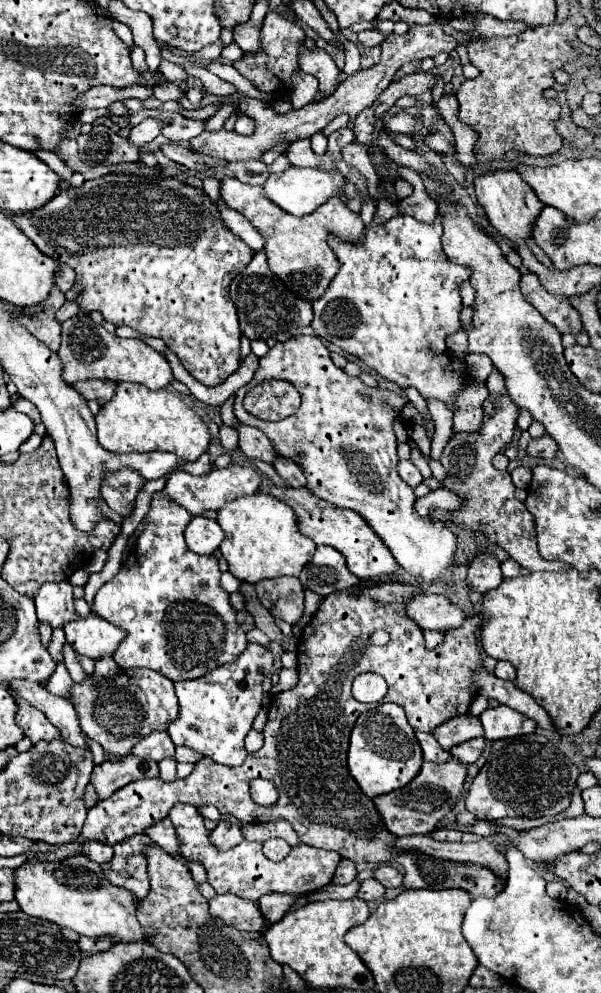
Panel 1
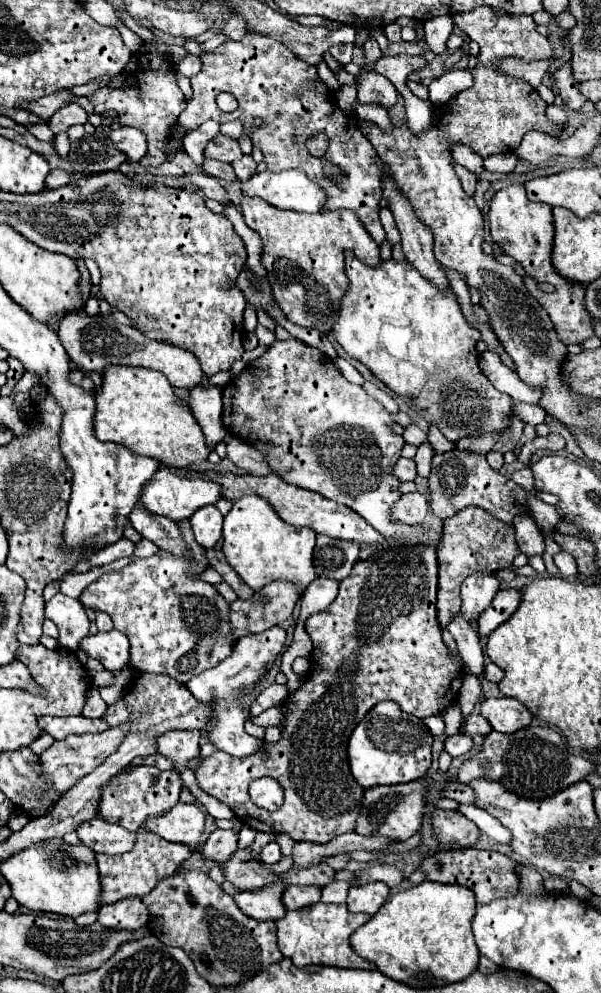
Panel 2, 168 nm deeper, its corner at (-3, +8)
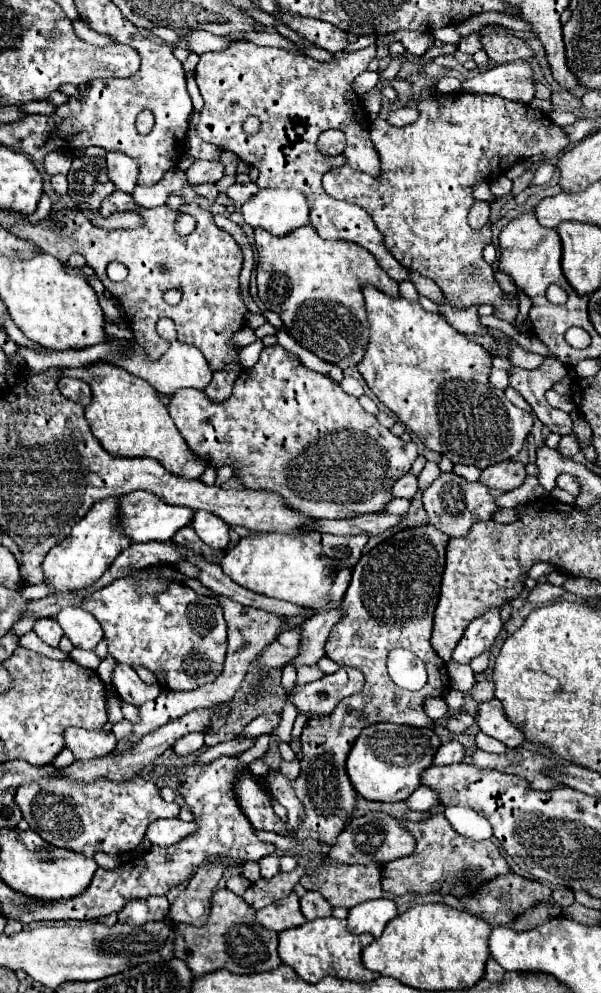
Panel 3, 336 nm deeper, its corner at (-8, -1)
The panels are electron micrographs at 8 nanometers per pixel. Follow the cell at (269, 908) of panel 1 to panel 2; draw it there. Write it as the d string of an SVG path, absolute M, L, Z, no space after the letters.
M289 885L283 893L283 903L287 909L303 909L317 903L319 899L321 899L321 887L315 885L307 885L307 887Z

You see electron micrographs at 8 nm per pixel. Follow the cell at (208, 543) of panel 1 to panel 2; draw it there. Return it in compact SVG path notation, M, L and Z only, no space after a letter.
M215 505L201 507L191 515L189 521L197 543L205 549L215 547L215 543L221 539L221 529L223 529L223 515L219 513L219 509Z

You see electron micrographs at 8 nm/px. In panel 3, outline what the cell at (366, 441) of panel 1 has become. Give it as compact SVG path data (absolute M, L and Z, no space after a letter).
M272 346L272 348L264 348L262 354L260 354L260 360L256 362L256 366L248 368L248 370L242 370L240 376L236 378L236 384L234 384L234 392L228 400L220 402L220 404L214 404L210 402L204 392L200 390L180 390L176 394L172 394L170 398L170 404L168 404L168 410L170 410L170 416L176 424L176 428L182 432L184 440L188 442L188 446L196 452L196 454L202 454L202 456L208 456L212 458L210 464L220 468L224 464L230 464L234 466L234 470L238 470L238 478L244 482L246 488L252 488L252 490L272 490L272 492L278 492L282 494L284 502L298 510L298 512L306 512L306 516L312 516L312 518L334 518L334 520L342 520L342 518L354 518L354 516L362 516L362 514L376 514L376 512L382 512L388 502L394 498L392 496L392 484L396 482L396 478L404 476L412 462L416 460L418 456L418 450L416 450L416 444L414 442L402 442L400 438L396 438L388 428L384 428L374 414L368 414L360 404L358 404L358 398L346 394L336 382L332 382L328 376L320 374L320 372L312 372L308 368L304 368L304 364L300 360L294 360L290 354L286 354L286 350L282 346Z

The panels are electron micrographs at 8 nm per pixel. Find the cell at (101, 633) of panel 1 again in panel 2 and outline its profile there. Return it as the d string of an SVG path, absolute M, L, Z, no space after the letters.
M119 631L87 635L81 641L81 649L103 663L107 671L123 671L129 667L129 639Z

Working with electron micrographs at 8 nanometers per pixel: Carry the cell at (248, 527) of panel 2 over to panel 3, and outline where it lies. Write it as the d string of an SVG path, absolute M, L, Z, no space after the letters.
M250 532L246 538L240 538L240 542L232 550L226 552L222 570L236 584L252 592L314 610L328 606L328 586L332 586L332 580L336 576L332 574L328 560L324 560L318 532L308 532L304 536L288 536L280 532Z

